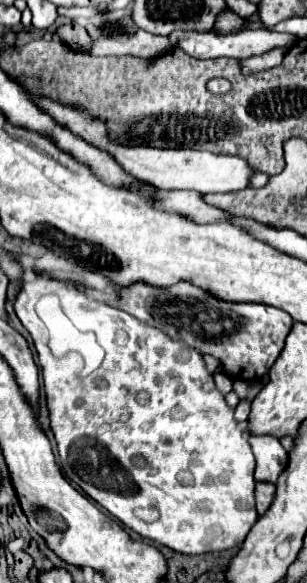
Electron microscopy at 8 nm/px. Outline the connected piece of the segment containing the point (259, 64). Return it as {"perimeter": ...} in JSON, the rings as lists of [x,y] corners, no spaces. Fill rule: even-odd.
{"perimeter":[[[274,48],[274,50],[266,52],[266,54],[244,58],[244,60],[240,60],[242,74],[250,76],[250,74],[256,74],[256,72],[266,72],[270,68],[276,68],[276,66],[282,64],[284,56],[286,56],[286,48]]]}

